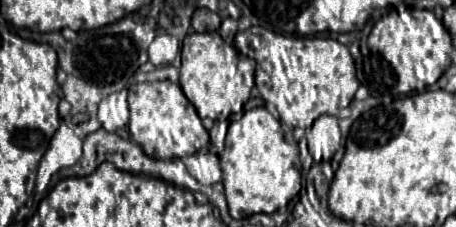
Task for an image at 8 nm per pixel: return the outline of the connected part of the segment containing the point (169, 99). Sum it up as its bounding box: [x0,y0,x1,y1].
[129,80,209,160]

